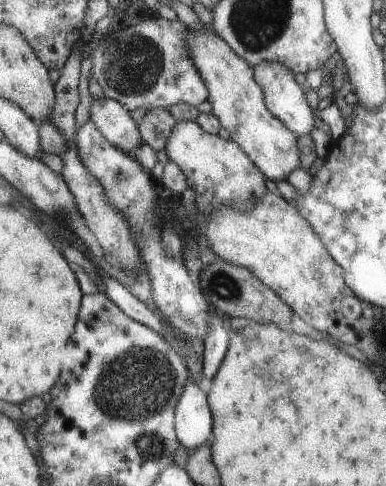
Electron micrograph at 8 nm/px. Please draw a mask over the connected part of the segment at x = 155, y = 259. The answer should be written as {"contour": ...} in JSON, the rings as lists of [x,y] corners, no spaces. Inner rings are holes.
{"contour":[[[89,119],[88,122],[78,129],[77,143],[83,162],[91,168],[91,174],[101,178],[103,190],[106,191],[107,198],[111,200],[111,206],[126,219],[126,224],[138,250],[140,265],[147,270],[147,276],[149,276],[149,282],[151,282],[151,298],[153,298],[153,302],[157,306],[157,313],[162,316],[165,323],[172,326],[173,330],[184,338],[200,338],[202,340],[207,338],[208,321],[211,318],[215,318],[216,310],[210,306],[205,296],[198,289],[197,284],[194,283],[193,278],[186,270],[183,261],[178,258],[171,258],[163,250],[162,238],[159,238],[159,230],[157,230],[157,222],[160,222],[160,220],[157,220],[157,216],[153,212],[157,190],[153,190],[149,172],[145,172],[145,169],[141,168],[133,160],[133,157],[129,158],[127,153],[117,152],[117,148],[113,148],[113,144],[107,142],[105,136],[99,131],[97,124],[93,120]]]}

